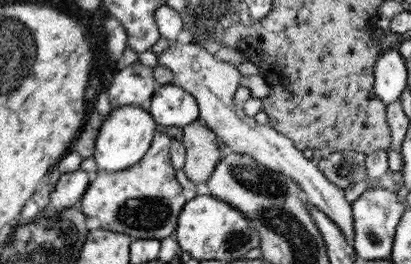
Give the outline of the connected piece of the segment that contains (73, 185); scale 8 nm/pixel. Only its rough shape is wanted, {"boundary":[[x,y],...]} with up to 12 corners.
{"boundary":[[62,174],[51,192],[58,210],[80,206],[92,175]]}

